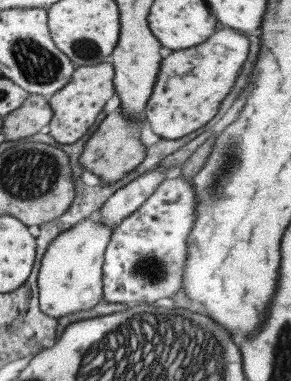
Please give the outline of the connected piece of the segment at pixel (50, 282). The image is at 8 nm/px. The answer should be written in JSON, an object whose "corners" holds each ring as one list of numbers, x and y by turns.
{"corners":[[97,212,81,220,54,237,46,247,37,272,38,308,42,314,52,318,66,316,70,312,88,310,102,300,102,263,104,247,111,235,112,227,97,220]]}

